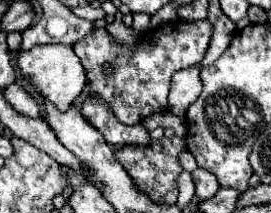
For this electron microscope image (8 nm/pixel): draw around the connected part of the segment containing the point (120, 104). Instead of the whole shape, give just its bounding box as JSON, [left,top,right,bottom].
[73,18,213,124]

